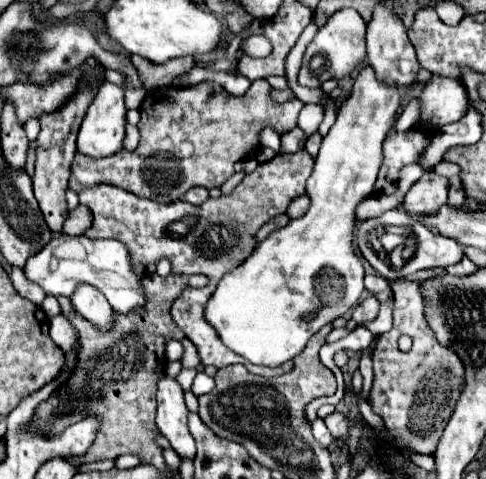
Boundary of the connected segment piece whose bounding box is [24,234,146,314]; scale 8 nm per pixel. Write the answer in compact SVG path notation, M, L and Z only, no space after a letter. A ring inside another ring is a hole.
M66 234L54 236L38 254L34 254L26 262L26 268L24 268L26 278L40 284L46 290L46 294L52 294L52 296L72 296L78 284L90 284L90 286L98 288L106 296L110 306L120 314L130 314L130 312L146 306L142 276L134 272L126 244L122 244L120 240L112 240L112 238L110 240L104 240L104 238L92 240L86 236L78 236L78 244L82 246L84 254L76 256L76 258L58 258L54 254L54 250L58 246L62 246L66 240L70 240L70 236L66 236Z

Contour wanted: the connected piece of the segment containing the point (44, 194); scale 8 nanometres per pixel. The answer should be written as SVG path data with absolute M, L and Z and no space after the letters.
M80 90L64 108L60 108L58 112L40 116L40 134L36 138L38 148L36 148L36 174L32 176L32 184L34 184L34 196L40 204L40 210L44 214L44 220L48 224L48 228L56 234L62 232L62 224L68 218L68 206L66 206L66 188L68 188L68 176L70 176L70 160L76 154L76 134L80 128L80 122L90 106L90 102L94 100L94 90Z

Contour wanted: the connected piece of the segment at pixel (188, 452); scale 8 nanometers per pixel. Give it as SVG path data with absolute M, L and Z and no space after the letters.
M164 376L158 382L158 414L156 414L156 426L164 438L168 438L172 450L180 458L194 458L196 456L196 446L194 438L190 436L186 418L188 408L184 404L184 392L180 384Z

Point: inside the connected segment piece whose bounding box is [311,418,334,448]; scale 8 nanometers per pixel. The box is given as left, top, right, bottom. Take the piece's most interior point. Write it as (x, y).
(319, 429)

